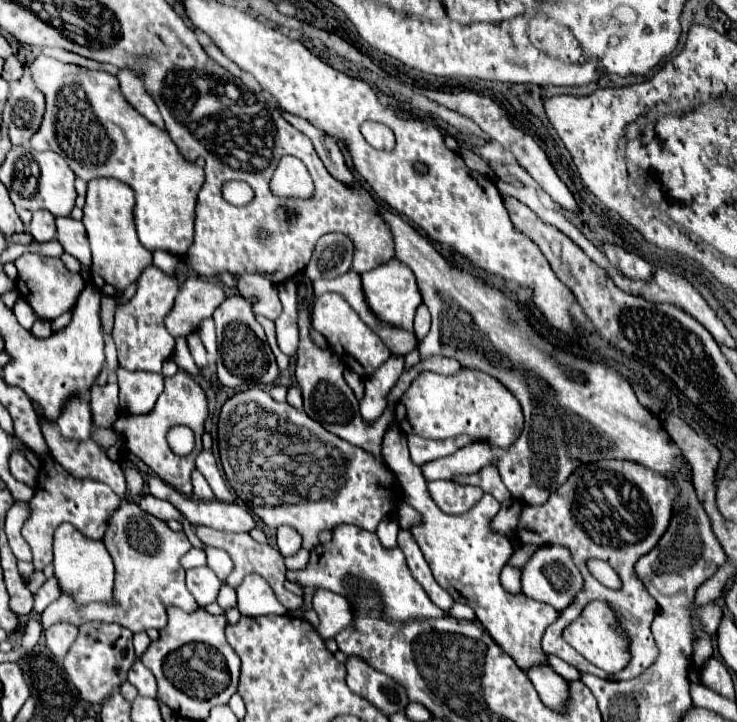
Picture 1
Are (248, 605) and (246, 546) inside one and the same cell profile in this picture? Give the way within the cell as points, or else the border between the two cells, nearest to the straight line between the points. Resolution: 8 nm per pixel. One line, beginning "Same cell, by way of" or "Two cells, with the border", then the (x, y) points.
Two cells, with the border (236, 588), (241, 585), (247, 575), (260, 575), (273, 588), (277, 599), (288, 609), (289, 613)

